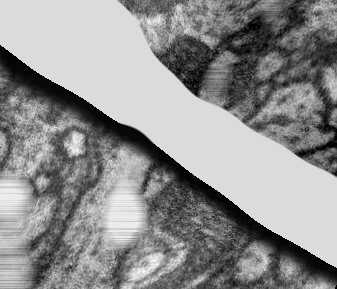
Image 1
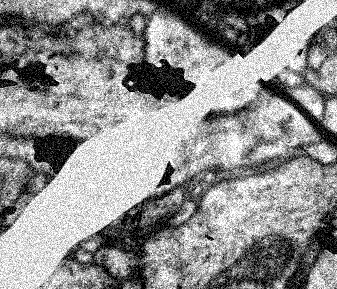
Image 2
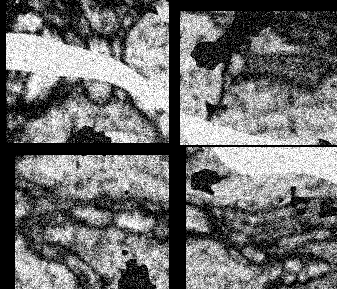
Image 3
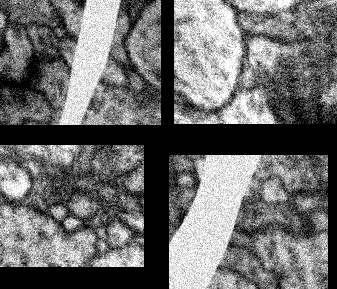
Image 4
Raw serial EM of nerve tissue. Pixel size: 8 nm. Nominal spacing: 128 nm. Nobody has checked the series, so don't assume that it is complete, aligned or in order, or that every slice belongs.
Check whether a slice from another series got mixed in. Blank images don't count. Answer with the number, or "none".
none

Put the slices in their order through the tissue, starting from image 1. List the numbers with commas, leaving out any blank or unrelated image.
1, 2, 3, 4

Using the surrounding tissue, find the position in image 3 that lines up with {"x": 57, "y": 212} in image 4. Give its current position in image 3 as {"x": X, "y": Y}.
{"x": 248, "y": 249}

